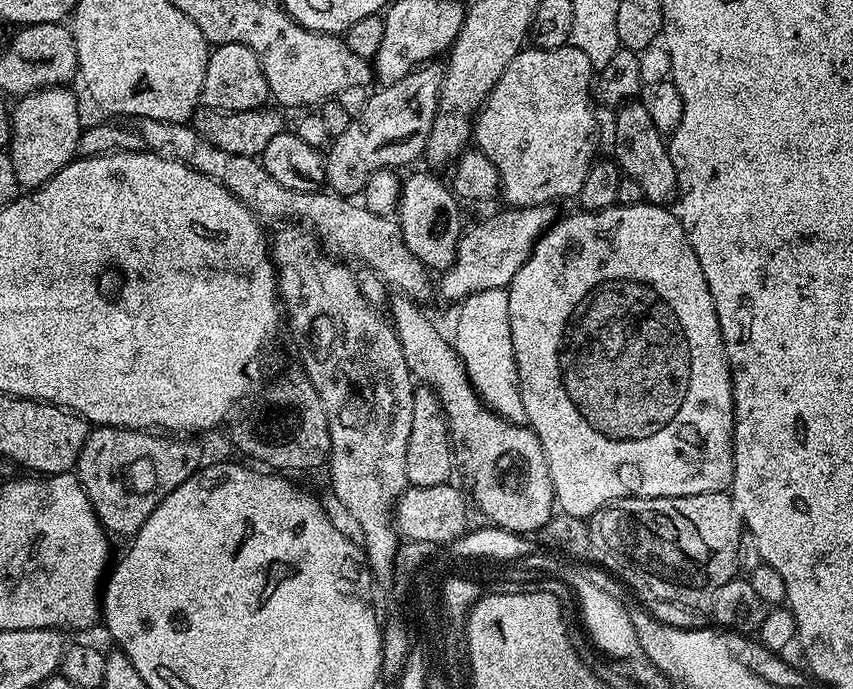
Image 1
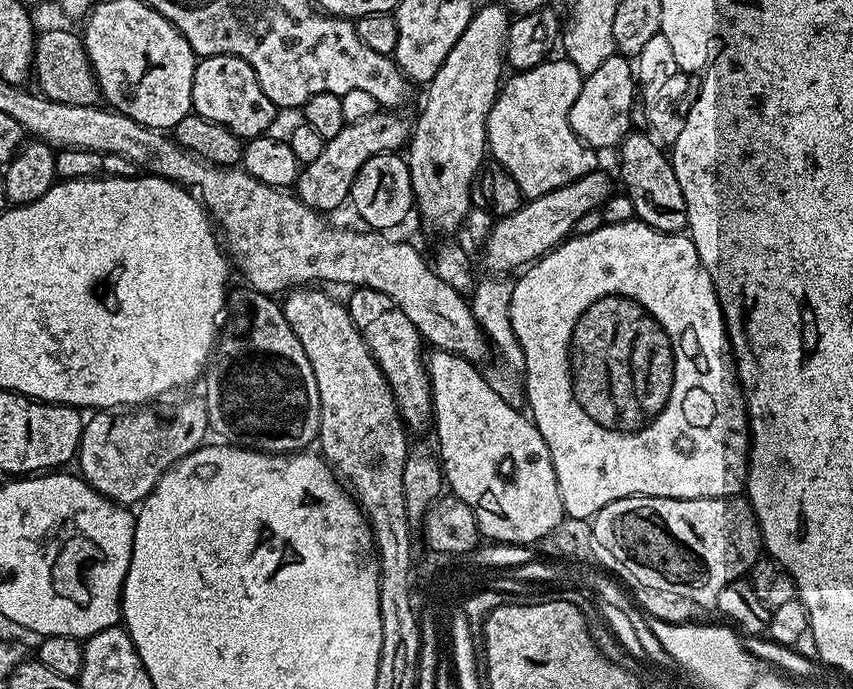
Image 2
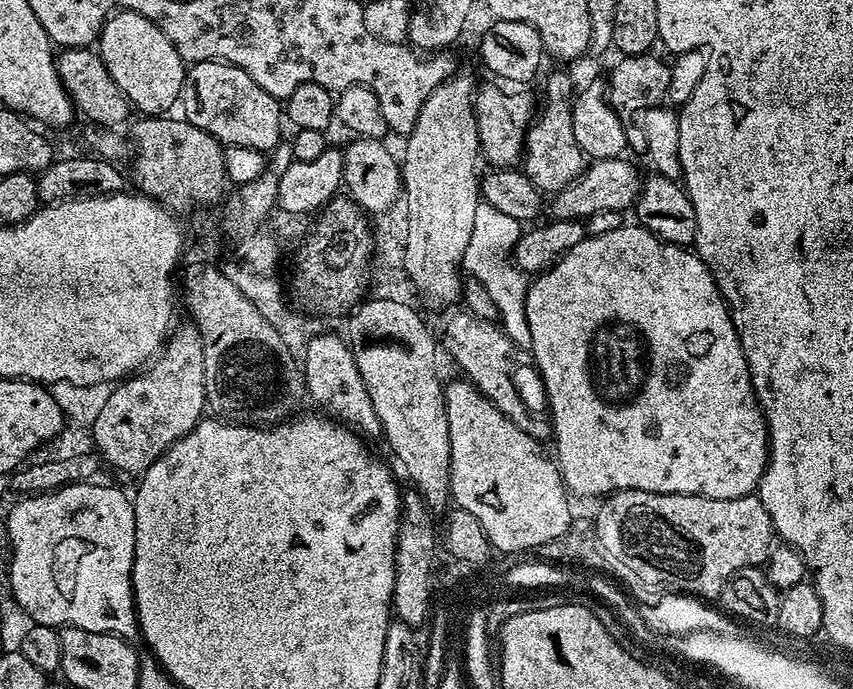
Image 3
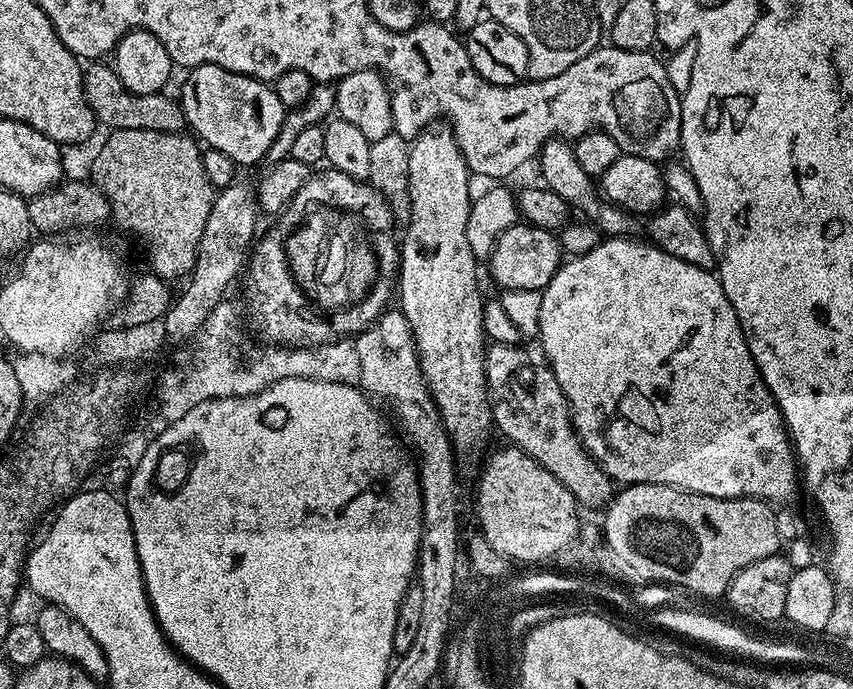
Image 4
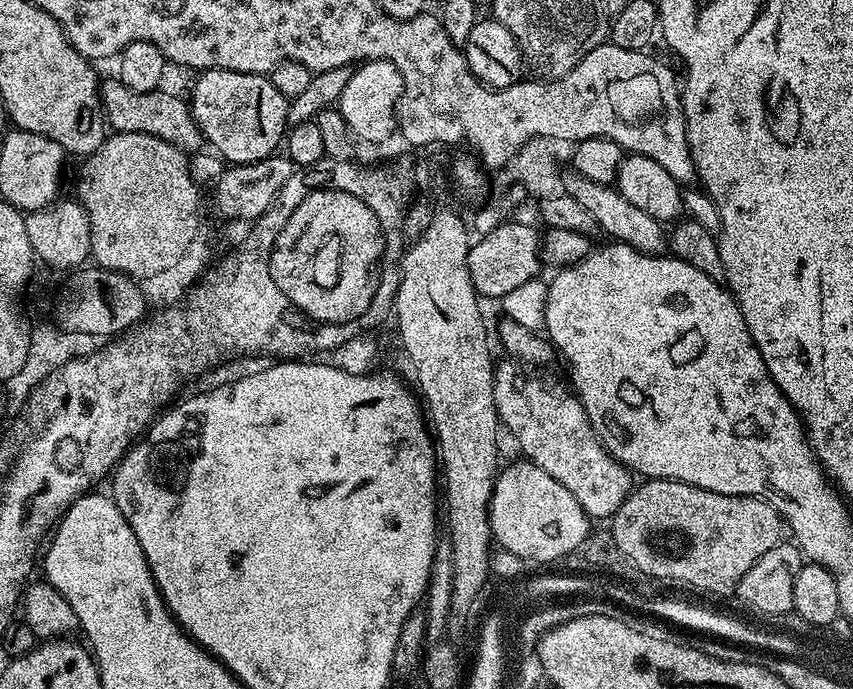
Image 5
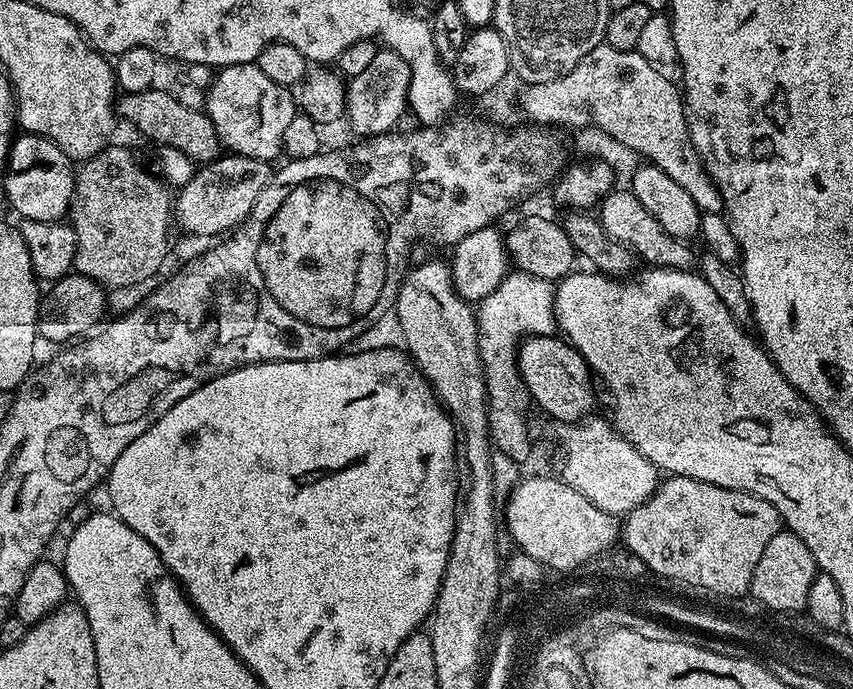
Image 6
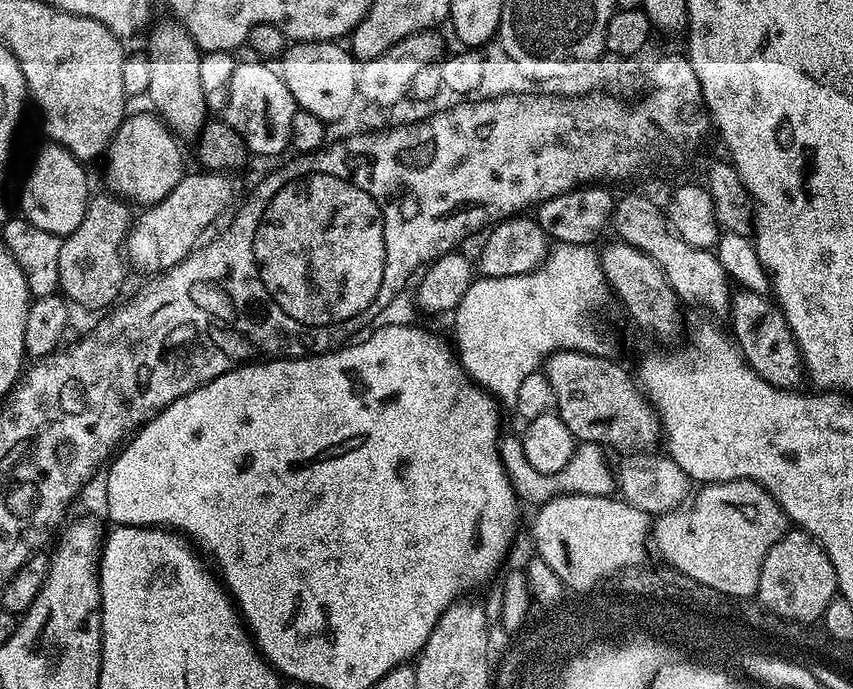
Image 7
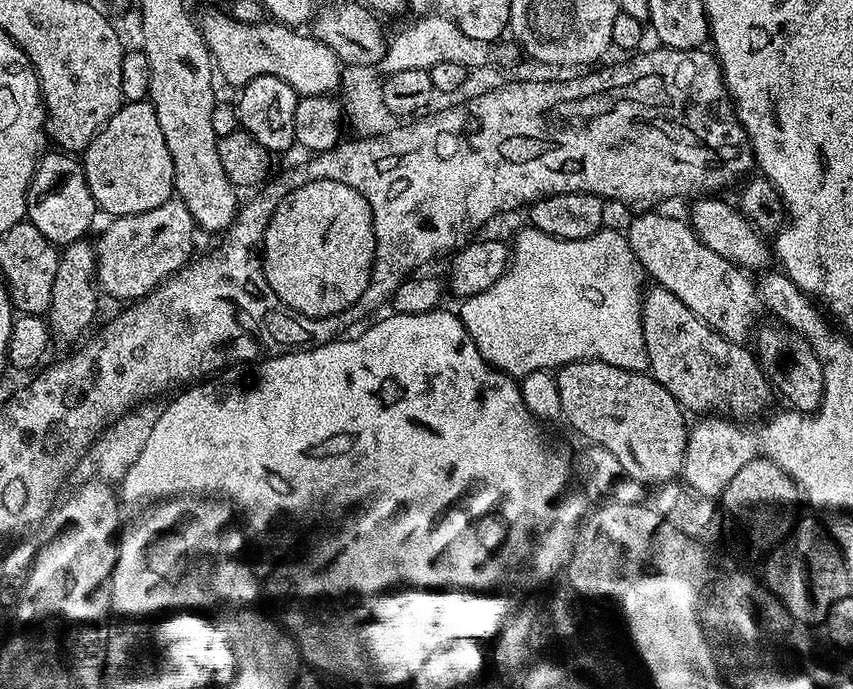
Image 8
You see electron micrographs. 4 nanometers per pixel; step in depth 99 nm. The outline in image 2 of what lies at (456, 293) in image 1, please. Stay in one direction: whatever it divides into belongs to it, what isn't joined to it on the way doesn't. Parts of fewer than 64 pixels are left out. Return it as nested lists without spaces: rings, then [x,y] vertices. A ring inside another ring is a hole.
[[[603,170],[587,172],[584,176],[573,178],[566,186],[550,190],[538,198],[521,203],[514,214],[499,217],[496,225],[488,232],[488,241],[484,244],[484,264],[493,268],[493,273],[508,274],[511,268],[523,269],[552,251],[558,244],[563,244],[575,233],[575,224],[582,214],[599,209],[612,195],[614,185],[608,181]]]

